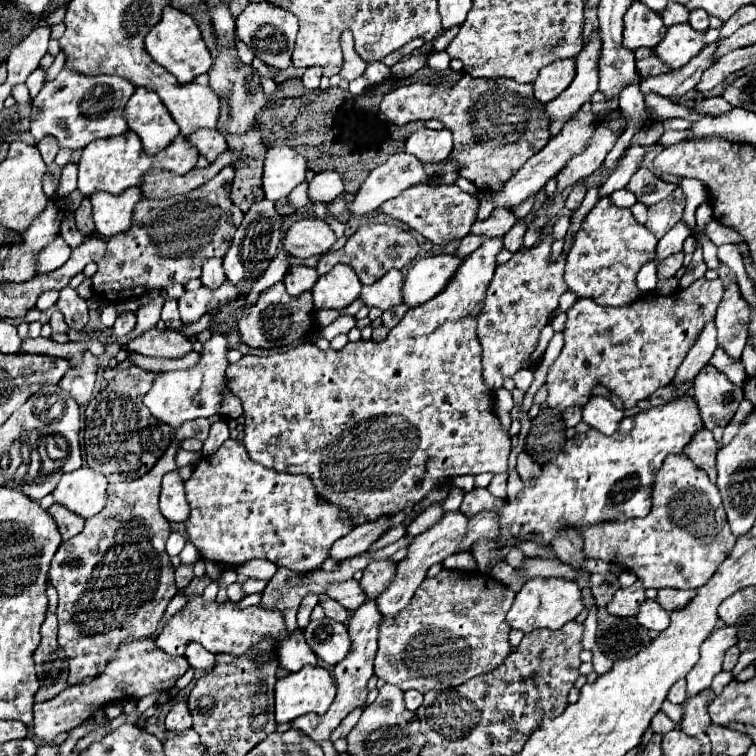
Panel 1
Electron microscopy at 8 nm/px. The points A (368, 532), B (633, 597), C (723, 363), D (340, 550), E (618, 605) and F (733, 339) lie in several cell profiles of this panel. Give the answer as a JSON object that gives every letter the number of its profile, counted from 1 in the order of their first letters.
{"A":1,"B":2,"C":3,"D":1,"E":2,"F":4}

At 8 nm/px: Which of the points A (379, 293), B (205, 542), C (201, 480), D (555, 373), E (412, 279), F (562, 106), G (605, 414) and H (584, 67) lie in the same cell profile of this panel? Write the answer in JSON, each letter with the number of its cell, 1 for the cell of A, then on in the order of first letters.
{"A":1,"B":2,"C":2,"D":3,"E":4,"F":5,"G":6,"H":5}

